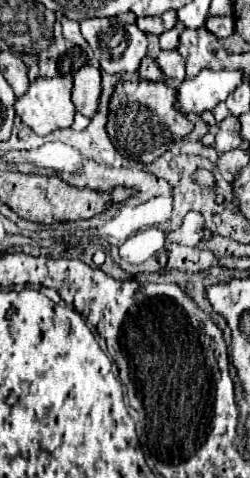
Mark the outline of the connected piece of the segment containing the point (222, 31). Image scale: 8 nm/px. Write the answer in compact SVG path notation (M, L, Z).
M214 16L214 18L208 18L206 20L206 30L212 32L214 36L218 38L228 38L232 32L234 32L234 20L228 18L228 16Z

